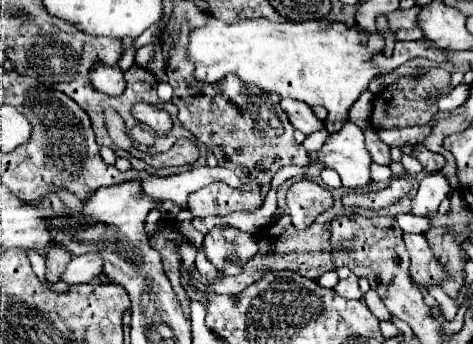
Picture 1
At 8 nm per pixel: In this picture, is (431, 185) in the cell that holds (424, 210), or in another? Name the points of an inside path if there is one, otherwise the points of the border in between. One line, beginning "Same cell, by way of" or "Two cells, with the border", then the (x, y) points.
Same cell, by way of (422, 208)

